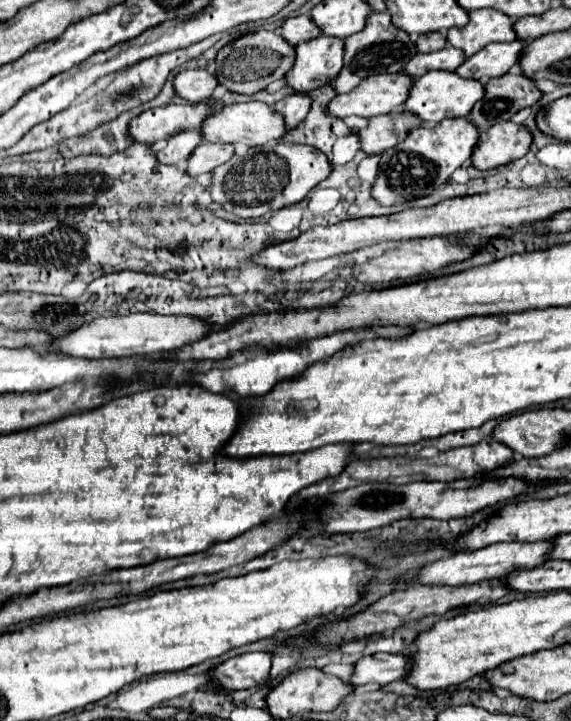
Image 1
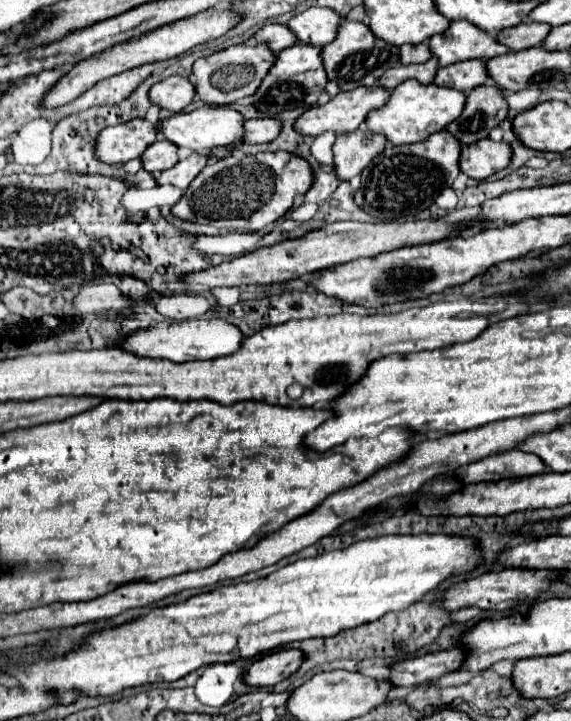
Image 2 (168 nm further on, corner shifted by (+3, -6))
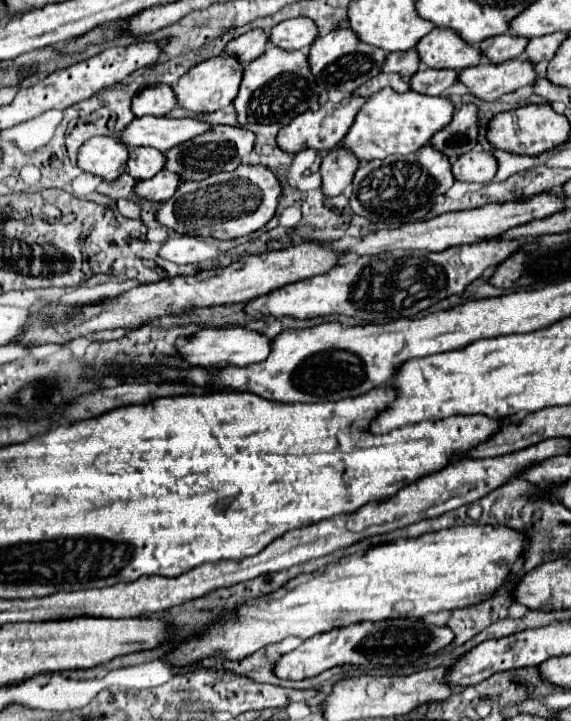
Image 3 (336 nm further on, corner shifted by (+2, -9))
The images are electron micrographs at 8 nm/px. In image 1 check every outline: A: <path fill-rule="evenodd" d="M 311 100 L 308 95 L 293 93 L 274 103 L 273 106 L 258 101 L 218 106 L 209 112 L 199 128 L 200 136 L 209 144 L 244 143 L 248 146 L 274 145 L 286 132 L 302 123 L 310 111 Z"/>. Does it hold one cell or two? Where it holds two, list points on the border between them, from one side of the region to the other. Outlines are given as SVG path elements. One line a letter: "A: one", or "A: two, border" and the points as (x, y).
A: two, border (272, 106), (283, 119), (283, 124), (290, 130)

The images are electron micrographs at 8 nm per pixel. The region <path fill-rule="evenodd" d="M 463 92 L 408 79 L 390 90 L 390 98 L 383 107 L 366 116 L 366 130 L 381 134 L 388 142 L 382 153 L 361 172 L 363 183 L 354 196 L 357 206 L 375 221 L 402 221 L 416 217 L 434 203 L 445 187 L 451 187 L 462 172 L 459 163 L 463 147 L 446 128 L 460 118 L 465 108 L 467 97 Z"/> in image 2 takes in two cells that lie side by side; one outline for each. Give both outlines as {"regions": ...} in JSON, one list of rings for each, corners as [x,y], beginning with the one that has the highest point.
{"regions":[[[[415,79],[405,80],[398,87],[390,90],[390,98],[386,100],[383,107],[369,112],[364,126],[371,133],[381,134],[388,144],[395,146],[425,142],[430,135],[446,129],[449,124],[460,118],[467,100],[463,92],[435,83],[424,84]]],[[[446,129],[430,135],[425,142],[401,146],[387,144],[361,172],[363,183],[355,193],[354,202],[378,222],[416,217],[434,203],[445,187],[451,187],[462,172],[459,168],[462,148],[461,142]]]]}

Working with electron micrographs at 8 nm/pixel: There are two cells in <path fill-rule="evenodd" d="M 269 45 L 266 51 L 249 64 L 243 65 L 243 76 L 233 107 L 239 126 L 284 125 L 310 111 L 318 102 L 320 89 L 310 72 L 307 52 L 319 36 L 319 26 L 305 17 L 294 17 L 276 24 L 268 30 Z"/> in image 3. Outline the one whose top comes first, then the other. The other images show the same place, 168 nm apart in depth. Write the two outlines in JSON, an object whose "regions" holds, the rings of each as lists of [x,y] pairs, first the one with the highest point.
{"regions":[[[[294,17],[276,24],[268,30],[269,43],[282,50],[298,50],[307,54],[316,37],[319,26],[305,17]]],[[[271,44],[266,51],[249,64],[243,65],[243,76],[233,107],[239,126],[284,125],[310,111],[318,102],[320,89],[310,72],[307,54],[298,50],[282,50]]]]}

